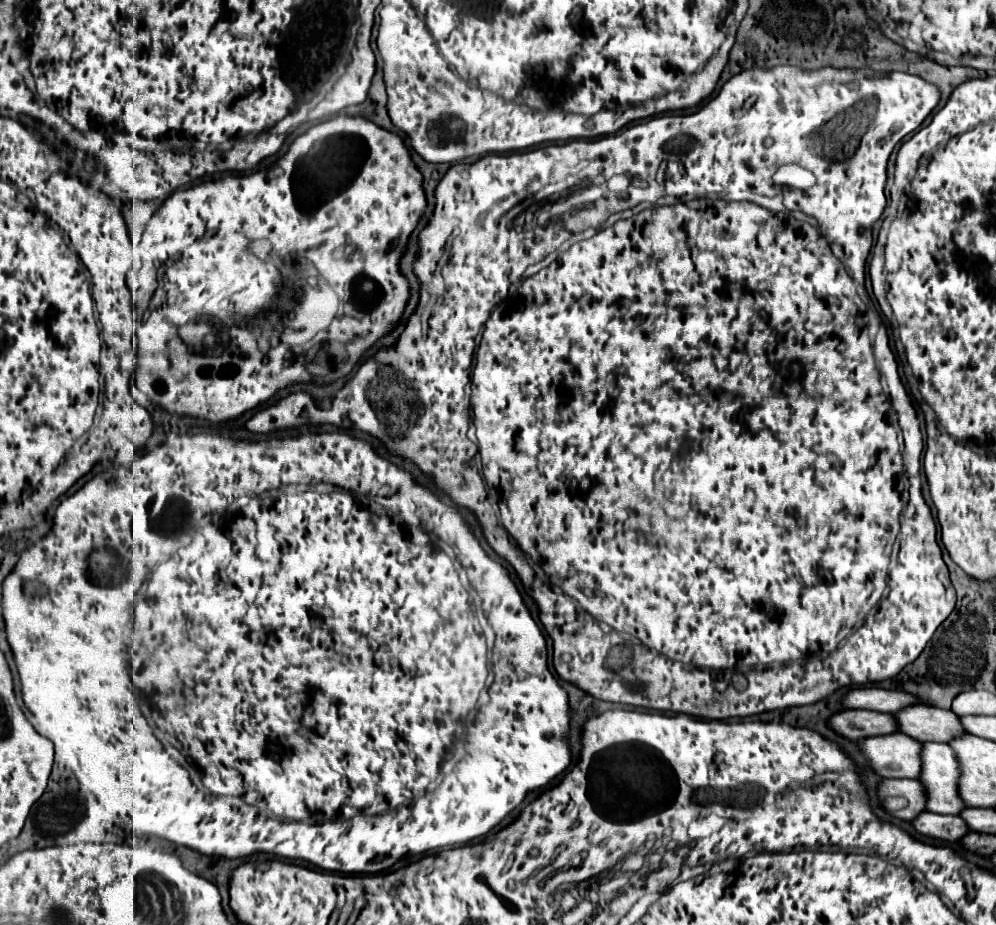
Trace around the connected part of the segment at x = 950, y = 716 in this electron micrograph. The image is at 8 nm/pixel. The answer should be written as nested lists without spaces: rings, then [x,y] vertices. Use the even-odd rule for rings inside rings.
[[[922,703],[908,705],[896,711],[894,717],[898,723],[898,731],[920,743],[924,741],[948,743],[952,737],[956,737],[956,733],[964,733],[952,711],[944,711]]]

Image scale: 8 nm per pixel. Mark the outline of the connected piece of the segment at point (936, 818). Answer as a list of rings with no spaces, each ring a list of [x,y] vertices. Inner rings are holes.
[[[922,811],[912,821],[912,825],[918,833],[932,837],[932,839],[948,841],[948,843],[960,841],[960,837],[964,837],[964,833],[968,831],[968,827],[964,825],[964,821],[958,815],[936,815],[936,813],[928,813],[928,811]]]

